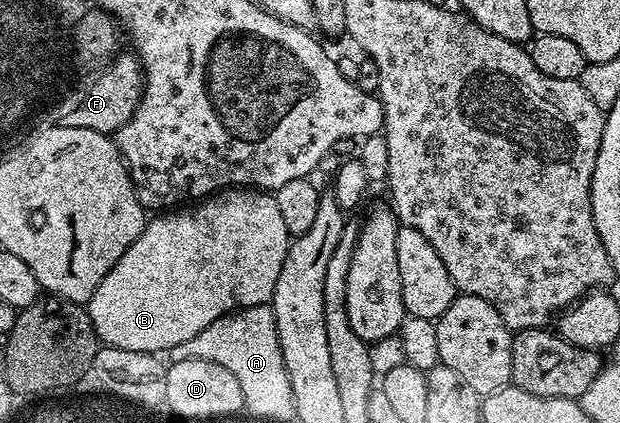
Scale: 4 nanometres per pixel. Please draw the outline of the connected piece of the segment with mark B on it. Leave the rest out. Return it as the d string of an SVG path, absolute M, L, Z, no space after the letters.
M231 187L225 191L219 191L197 203L187 204L185 207L175 208L173 211L162 211L151 216L143 227L142 233L130 246L124 255L110 270L108 275L96 287L96 291L90 296L88 302L88 312L90 322L94 324L94 330L99 342L103 346L111 345L120 347L124 351L144 351L145 353L161 354L180 343L188 343L204 327L216 323L226 313L233 313L235 309L247 309L253 305L265 305L274 296L276 278L280 276L280 267L284 267L284 259L288 255L288 247L292 240L292 235L288 227L284 227L284 218L280 215L280 210L276 208L276 199L266 191L255 191L250 187Z

